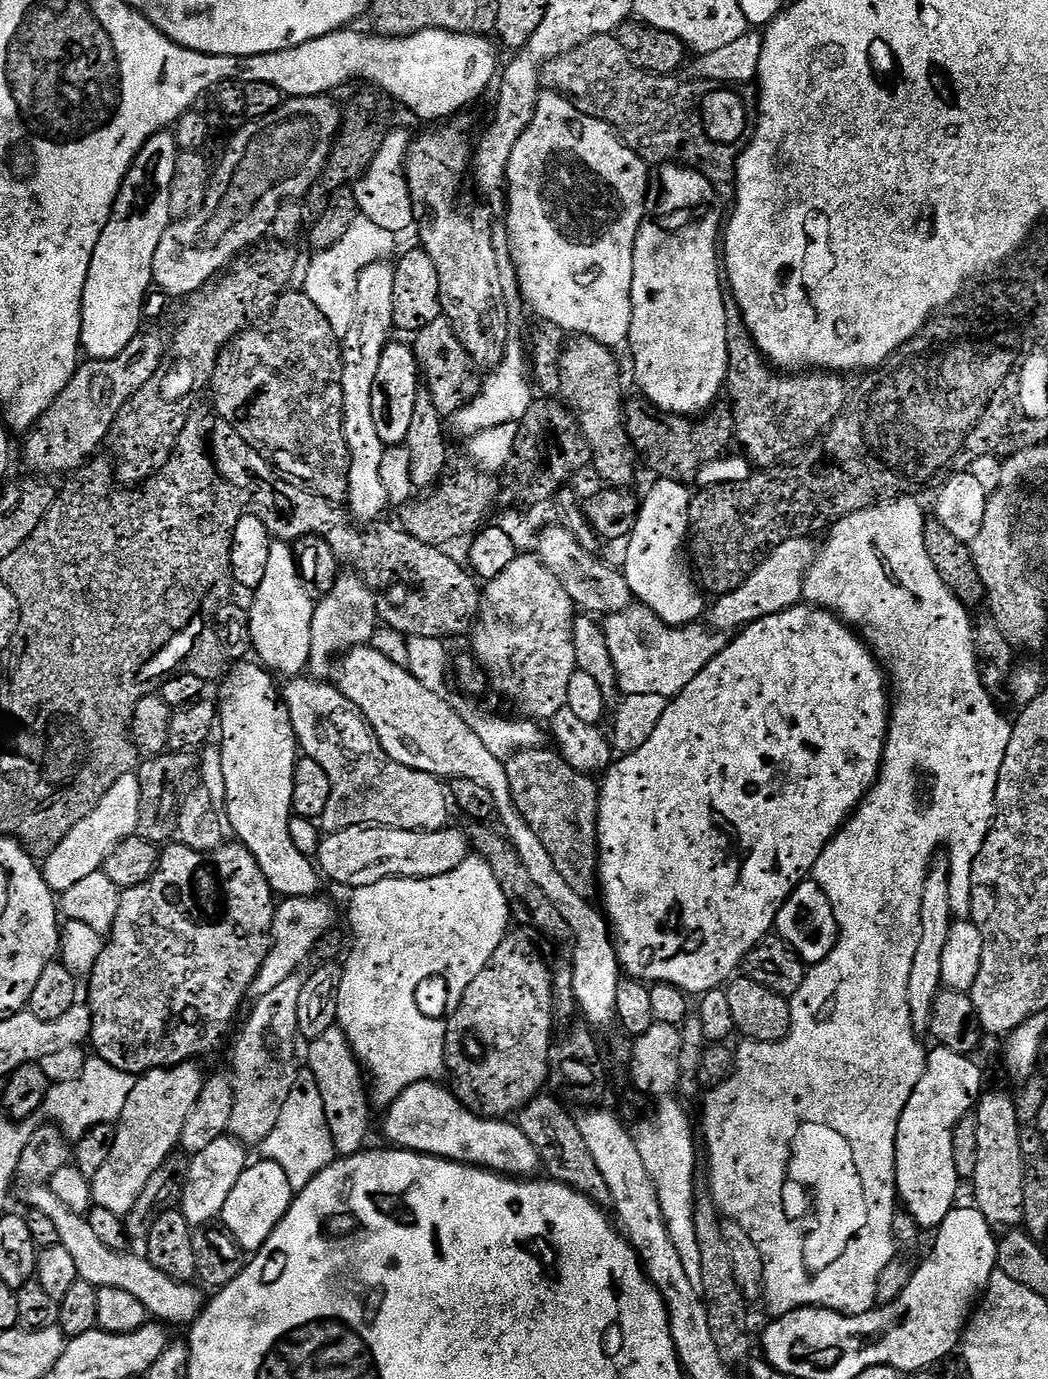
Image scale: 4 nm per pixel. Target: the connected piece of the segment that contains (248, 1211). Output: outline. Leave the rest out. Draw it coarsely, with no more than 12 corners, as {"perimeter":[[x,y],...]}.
{"perimeter":[[263,1158],[234,1182],[219,1214],[248,1254],[294,1199],[286,1170]]}

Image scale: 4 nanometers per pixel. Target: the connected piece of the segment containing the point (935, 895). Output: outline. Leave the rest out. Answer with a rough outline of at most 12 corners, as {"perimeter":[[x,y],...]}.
{"perimeter":[[948,868],[922,886],[922,930],[908,1005],[917,1033],[930,1029],[942,990],[942,950],[954,923]]}

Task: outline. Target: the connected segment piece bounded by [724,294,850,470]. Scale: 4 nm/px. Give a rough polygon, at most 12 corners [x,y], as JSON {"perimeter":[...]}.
{"perimeter":[[725,295],[734,440],[771,468],[827,432],[850,384],[785,374]]}

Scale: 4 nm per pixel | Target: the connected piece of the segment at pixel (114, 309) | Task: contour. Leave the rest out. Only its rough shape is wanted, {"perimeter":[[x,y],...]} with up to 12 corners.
{"perimeter":[[175,135],[134,158],[94,246],[80,346],[114,358],[142,331],[174,223]]}

